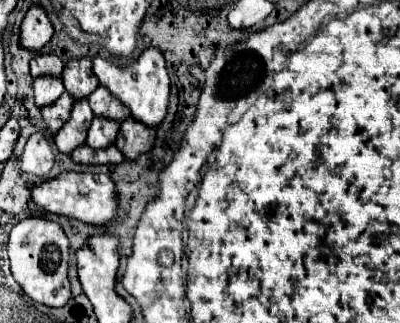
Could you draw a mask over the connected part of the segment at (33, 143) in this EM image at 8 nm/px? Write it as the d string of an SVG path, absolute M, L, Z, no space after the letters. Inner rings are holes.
M40 132L32 134L22 152L22 160L20 160L22 170L28 174L34 174L38 178L46 178L52 164L54 164L54 152L52 152L52 146L48 144L46 136Z

